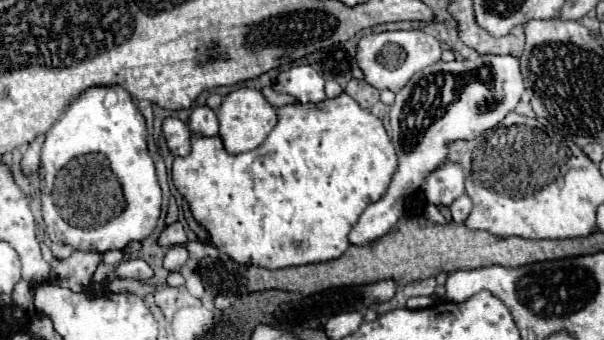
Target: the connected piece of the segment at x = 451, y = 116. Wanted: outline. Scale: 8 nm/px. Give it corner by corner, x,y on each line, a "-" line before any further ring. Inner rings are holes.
478,56
474,60
454,60
454,62
436,62
422,72
416,72
408,84
396,94
396,102
390,110
390,126
392,126
392,142
396,146
398,154
398,170
392,176
392,182
388,184
388,190
382,194
380,200
368,204
368,208
362,212
358,224
350,232
350,242
364,246
380,236
384,236
404,214
406,196
410,196
414,190
422,186
422,180
436,170
444,158
446,152
442,152
442,146
448,146
456,140
468,140
476,138
482,132
494,128
508,112
512,112
524,92
524,80
520,74
518,58
514,56
-
442,72
450,72
454,76
462,76
462,84
458,84
458,96
448,106
442,108
440,116
432,120
432,104
442,104
442,100
430,100
430,98
442,98
440,82
436,76

